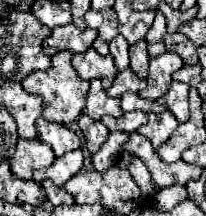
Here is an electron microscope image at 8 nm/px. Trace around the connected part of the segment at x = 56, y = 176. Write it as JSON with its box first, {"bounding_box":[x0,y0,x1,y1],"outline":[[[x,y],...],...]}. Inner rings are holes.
{"bounding_box":[34,151,82,187],"outline":[[[68,151],[66,155],[54,159],[54,163],[48,169],[38,169],[34,171],[34,181],[44,181],[50,179],[56,187],[62,187],[72,175],[76,175],[82,169],[82,151]]]}

